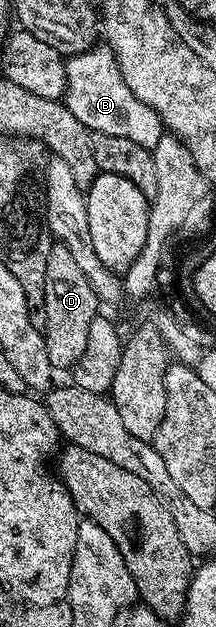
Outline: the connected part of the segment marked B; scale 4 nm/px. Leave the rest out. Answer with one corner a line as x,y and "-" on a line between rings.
94,46
88,52
79,52
76,56
67,57
68,88
62,102
86,126
91,133
113,135
117,138
128,138
142,147
152,149
166,134
162,118
142,98
138,98
126,86
122,70
116,61
116,53
107,46

